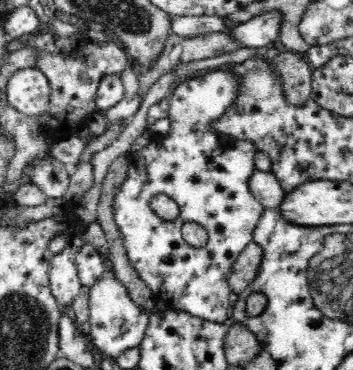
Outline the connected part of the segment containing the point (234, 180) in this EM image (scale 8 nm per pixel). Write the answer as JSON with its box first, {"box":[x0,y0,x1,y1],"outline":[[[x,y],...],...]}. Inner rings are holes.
{"box":[114,67,265,323],"outline":[[[226,67],[216,68],[213,70],[208,70],[194,76],[190,76],[187,79],[182,79],[178,81],[170,90],[168,95],[168,118],[169,125],[171,125],[171,130],[169,132],[158,134],[157,137],[153,137],[152,141],[144,146],[141,150],[132,151],[128,157],[128,171],[124,183],[120,186],[120,191],[117,191],[114,196],[114,213],[115,222],[118,226],[119,232],[122,234],[125,249],[127,249],[127,255],[129,256],[129,262],[131,266],[139,273],[139,276],[143,279],[149,289],[151,289],[152,296],[155,298],[157,304],[169,306],[173,309],[182,310],[183,312],[188,312],[193,316],[202,318],[204,321],[223,323],[230,321],[231,319],[231,304],[229,304],[229,295],[232,293],[231,287],[228,283],[228,276],[231,272],[232,266],[239,257],[239,254],[246,250],[247,246],[251,244],[252,234],[254,228],[257,226],[258,220],[265,211],[263,205],[259,201],[255,200],[253,193],[251,193],[249,188],[249,181],[253,171],[255,170],[254,156],[257,150],[255,150],[255,145],[249,141],[237,141],[234,147],[227,146],[223,141],[219,139],[219,134],[212,130],[214,122],[219,120],[223,114],[231,108],[233,104],[237,101],[237,96],[240,87],[240,80],[242,76],[236,76],[236,74]],[[156,194],[166,194],[169,198],[172,198],[178,205],[179,214],[173,220],[165,220],[159,217],[157,214],[151,211],[149,207],[149,200],[153,198]],[[186,222],[197,223],[205,230],[207,230],[208,241],[206,246],[203,248],[194,248],[189,246],[183,235],[181,234],[182,226]]]}

